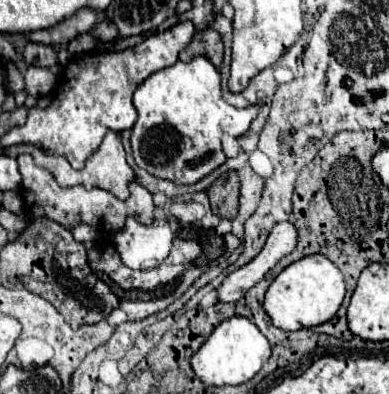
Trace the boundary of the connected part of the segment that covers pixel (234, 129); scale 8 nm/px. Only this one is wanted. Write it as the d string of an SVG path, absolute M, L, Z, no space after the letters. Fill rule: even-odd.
M201 55L189 63L177 61L173 67L153 73L137 87L133 105L139 113L131 135L135 163L153 177L173 181L175 185L197 183L223 165L227 157L221 147L221 137L241 137L259 113L259 105L243 109L227 105L219 85L219 71Z

